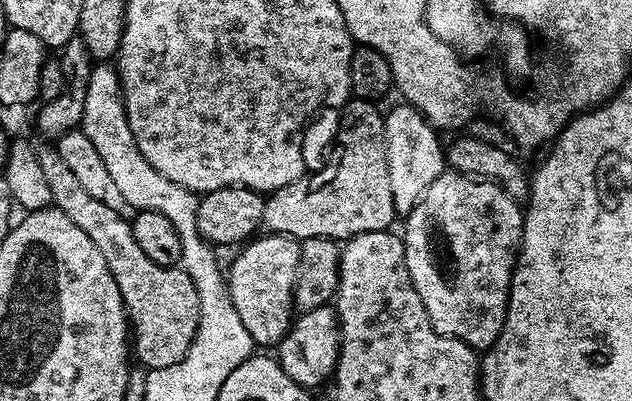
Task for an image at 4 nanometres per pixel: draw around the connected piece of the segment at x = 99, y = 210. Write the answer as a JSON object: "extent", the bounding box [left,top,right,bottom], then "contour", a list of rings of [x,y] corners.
{"extent":[37,142,198,370],"contour":[[[50,142],[42,143],[46,144],[37,145],[38,157],[48,190],[52,193],[52,205],[68,214],[68,218],[92,238],[92,246],[96,246],[104,262],[108,262],[108,270],[120,290],[122,307],[132,329],[133,355],[143,364],[139,365],[146,370],[176,366],[176,362],[188,354],[188,346],[192,346],[192,338],[198,329],[198,295],[192,278],[188,278],[181,266],[156,266],[156,262],[140,250],[130,220],[116,214],[112,206],[104,206],[100,198],[92,198],[92,194],[85,192],[72,170],[68,170],[64,158],[60,158],[57,147]]]}

